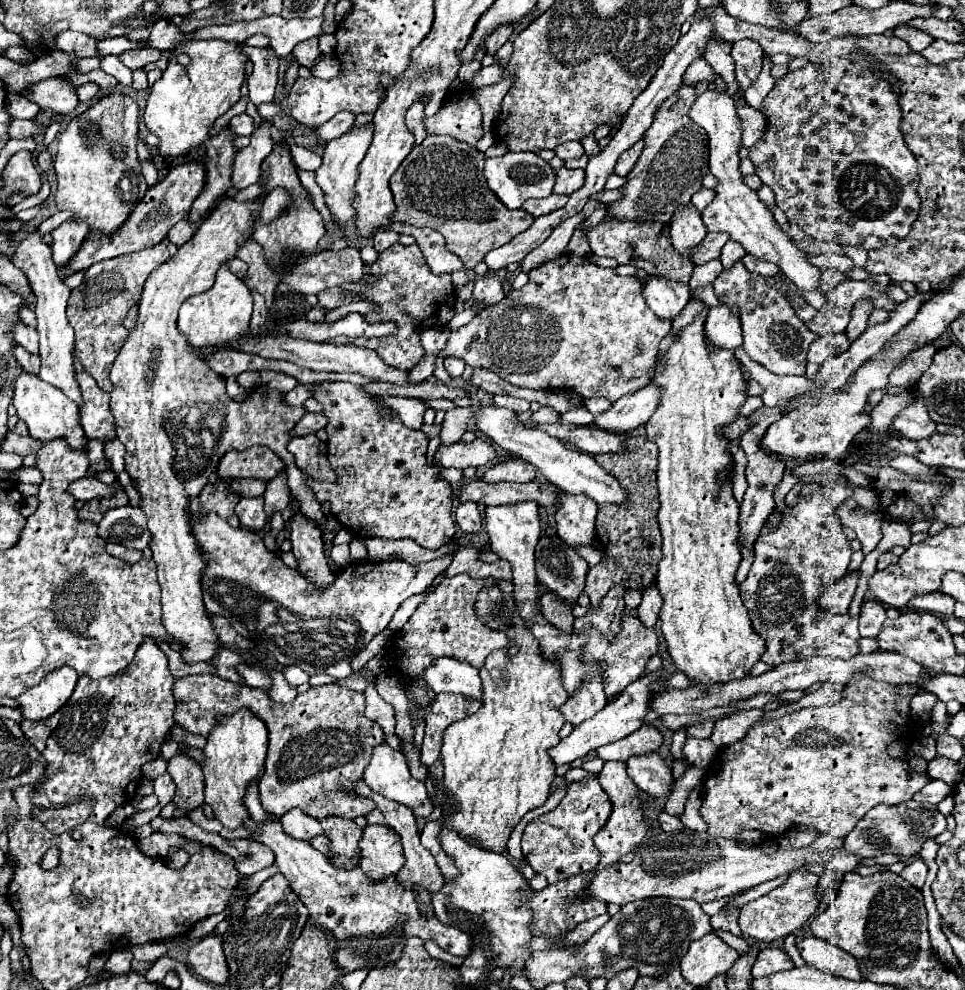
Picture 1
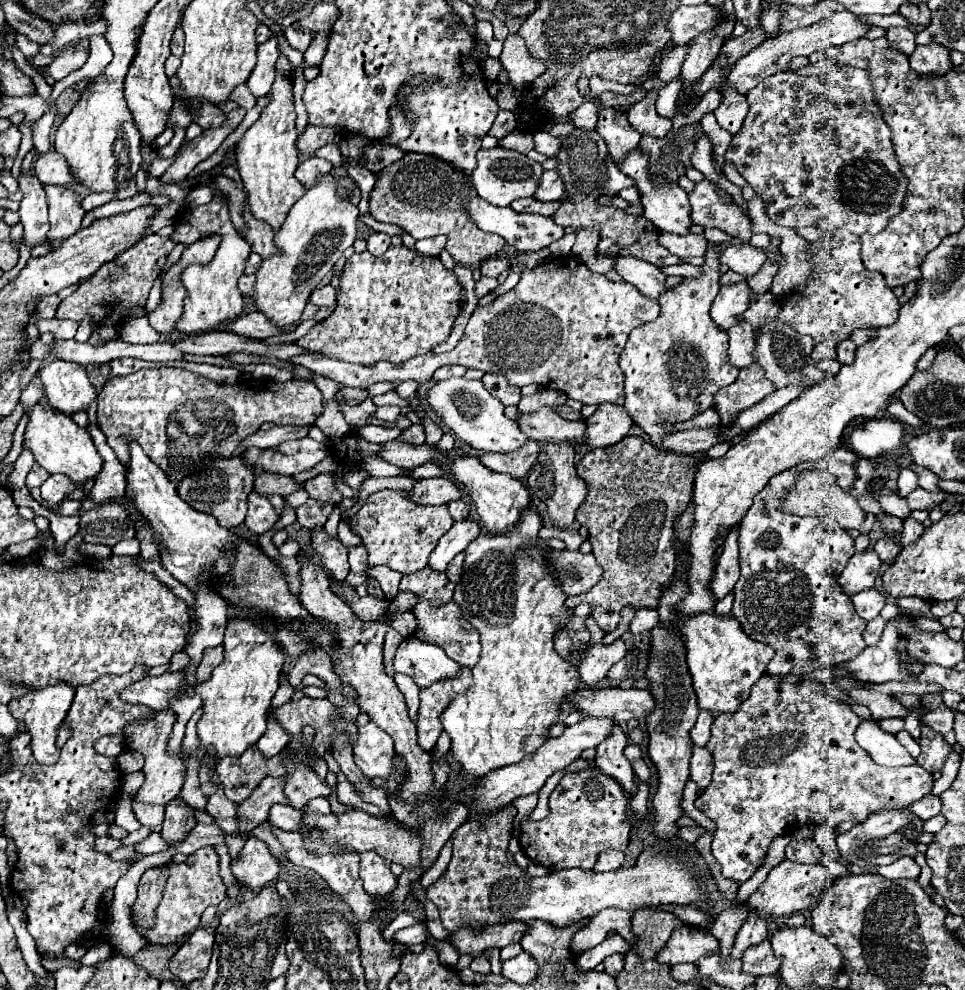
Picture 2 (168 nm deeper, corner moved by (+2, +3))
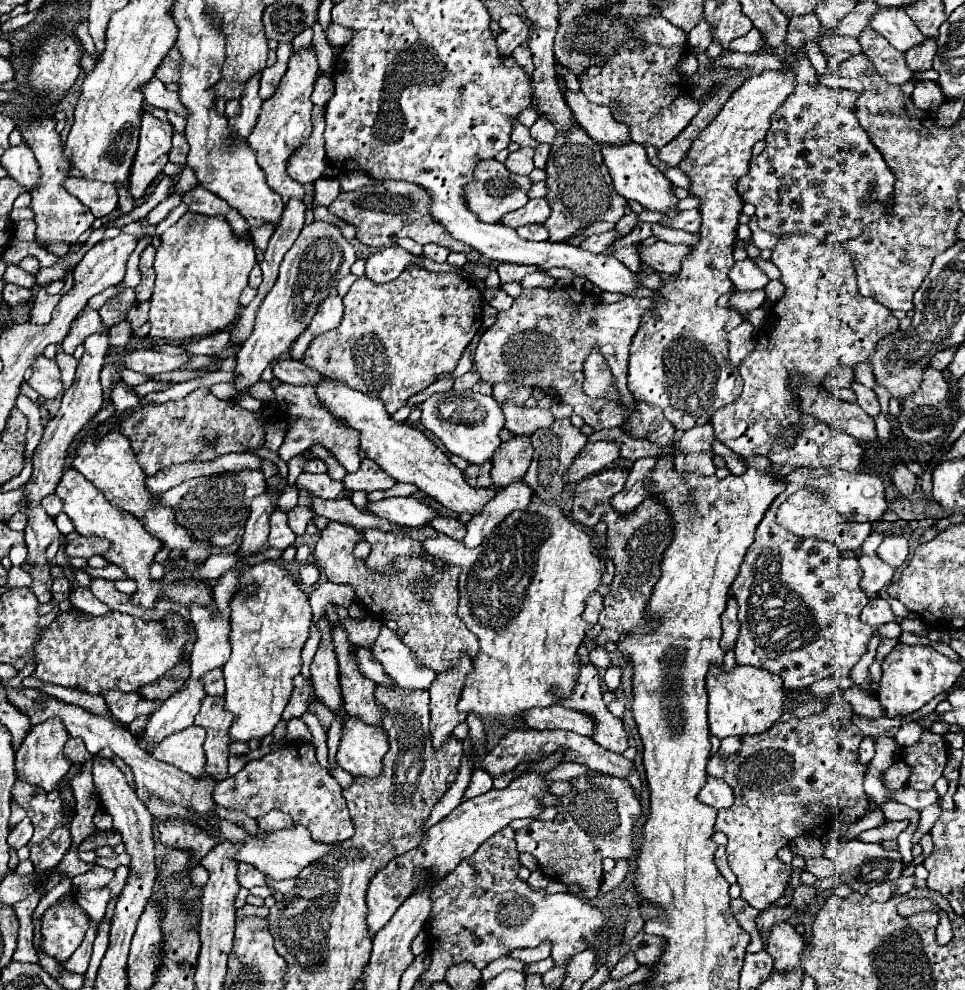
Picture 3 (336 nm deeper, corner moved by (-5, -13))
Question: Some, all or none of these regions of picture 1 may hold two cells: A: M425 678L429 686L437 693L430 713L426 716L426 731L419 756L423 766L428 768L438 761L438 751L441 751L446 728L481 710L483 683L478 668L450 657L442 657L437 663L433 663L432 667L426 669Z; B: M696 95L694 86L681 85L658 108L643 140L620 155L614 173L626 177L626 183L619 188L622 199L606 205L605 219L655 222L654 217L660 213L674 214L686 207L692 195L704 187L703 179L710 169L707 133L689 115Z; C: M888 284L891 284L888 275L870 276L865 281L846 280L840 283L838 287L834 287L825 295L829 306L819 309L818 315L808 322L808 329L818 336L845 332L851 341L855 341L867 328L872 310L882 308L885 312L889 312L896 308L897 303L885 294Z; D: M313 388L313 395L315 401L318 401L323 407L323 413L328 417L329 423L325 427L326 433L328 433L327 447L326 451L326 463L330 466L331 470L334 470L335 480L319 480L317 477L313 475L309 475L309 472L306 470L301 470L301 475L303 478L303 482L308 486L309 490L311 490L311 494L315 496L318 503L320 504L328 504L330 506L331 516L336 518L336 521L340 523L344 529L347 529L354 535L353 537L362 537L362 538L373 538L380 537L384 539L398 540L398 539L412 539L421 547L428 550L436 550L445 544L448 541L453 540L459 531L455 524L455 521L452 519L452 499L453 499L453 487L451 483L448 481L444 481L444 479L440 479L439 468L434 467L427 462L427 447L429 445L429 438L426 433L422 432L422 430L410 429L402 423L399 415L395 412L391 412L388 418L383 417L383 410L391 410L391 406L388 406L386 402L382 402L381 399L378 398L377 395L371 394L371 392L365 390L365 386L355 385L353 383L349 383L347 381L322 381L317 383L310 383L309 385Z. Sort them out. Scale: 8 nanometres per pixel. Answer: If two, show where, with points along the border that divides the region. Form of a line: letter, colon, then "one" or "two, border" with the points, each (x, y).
A: two, border (437, 694), (461, 694), (480, 702)
B: two, border (643, 140), (644, 146), (641, 153), (627, 173), (627, 176)
C: two, border (874, 308), (869, 298), (860, 298), (851, 308), (850, 318), (845, 331)
D: one

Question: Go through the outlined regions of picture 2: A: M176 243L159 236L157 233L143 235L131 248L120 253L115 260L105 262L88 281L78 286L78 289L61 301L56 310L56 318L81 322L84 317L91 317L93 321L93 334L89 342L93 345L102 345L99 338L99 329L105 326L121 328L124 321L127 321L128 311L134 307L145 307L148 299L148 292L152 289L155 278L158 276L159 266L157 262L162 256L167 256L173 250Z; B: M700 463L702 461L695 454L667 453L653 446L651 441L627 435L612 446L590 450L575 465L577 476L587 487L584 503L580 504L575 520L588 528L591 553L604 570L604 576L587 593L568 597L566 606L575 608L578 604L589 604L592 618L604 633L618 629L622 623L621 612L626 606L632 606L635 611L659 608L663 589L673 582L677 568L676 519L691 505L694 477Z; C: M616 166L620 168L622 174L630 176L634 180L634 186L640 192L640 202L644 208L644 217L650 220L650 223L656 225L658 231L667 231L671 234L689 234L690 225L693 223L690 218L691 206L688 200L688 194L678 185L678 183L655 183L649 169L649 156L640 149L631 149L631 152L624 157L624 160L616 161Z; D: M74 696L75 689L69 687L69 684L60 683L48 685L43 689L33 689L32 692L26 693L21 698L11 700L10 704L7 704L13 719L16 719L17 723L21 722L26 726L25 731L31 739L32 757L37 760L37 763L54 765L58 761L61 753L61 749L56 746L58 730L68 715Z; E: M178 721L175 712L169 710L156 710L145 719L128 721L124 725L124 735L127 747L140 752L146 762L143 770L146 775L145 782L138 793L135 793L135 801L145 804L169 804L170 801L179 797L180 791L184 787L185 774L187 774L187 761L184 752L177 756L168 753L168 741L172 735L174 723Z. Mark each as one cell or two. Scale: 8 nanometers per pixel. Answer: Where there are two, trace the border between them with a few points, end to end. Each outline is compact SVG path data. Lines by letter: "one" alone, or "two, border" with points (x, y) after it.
A: one
B: one
C: one
D: one
E: one

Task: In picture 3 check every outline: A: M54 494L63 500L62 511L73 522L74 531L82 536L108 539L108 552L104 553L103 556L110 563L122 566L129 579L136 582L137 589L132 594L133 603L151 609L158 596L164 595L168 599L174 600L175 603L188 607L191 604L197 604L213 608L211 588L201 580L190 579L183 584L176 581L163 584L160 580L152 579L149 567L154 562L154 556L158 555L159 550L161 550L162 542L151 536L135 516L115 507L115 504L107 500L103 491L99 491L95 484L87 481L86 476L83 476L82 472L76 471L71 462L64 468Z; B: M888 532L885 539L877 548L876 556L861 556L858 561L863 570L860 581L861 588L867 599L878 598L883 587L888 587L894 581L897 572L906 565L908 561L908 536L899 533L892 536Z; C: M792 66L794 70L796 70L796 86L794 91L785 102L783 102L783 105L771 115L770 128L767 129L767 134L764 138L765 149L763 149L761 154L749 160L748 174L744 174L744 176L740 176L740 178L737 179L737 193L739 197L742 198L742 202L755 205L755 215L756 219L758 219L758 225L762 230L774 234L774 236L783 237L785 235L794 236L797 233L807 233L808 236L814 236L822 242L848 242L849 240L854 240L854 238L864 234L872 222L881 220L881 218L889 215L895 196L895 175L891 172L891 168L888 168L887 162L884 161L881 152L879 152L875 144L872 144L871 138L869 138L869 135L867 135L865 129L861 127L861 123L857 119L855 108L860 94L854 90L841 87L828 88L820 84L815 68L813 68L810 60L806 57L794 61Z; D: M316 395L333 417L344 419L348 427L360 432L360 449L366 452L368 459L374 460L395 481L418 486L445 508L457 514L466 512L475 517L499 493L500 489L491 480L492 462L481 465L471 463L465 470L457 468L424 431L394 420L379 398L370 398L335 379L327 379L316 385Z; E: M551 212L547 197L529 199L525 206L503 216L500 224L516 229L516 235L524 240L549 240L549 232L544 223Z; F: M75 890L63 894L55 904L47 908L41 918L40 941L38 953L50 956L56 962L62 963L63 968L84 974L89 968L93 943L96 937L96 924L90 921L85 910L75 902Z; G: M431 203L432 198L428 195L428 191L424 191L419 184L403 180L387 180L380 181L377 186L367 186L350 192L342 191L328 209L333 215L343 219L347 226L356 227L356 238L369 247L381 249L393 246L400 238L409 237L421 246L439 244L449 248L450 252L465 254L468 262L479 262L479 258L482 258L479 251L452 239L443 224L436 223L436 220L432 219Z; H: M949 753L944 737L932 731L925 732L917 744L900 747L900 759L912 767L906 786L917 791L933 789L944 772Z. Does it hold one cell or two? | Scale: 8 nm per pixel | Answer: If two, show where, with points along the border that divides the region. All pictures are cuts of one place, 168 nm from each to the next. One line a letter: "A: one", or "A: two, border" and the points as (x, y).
A: one
B: two, border (876, 556), (886, 562), (896, 572)
C: one
D: two, border (462, 470), (462, 473), (473, 485), (493, 485)
E: two, border (543, 224), (524, 223), (516, 229)
F: two, border (90, 921), (82, 941), (70, 957), (62, 963)
G: one
H: one

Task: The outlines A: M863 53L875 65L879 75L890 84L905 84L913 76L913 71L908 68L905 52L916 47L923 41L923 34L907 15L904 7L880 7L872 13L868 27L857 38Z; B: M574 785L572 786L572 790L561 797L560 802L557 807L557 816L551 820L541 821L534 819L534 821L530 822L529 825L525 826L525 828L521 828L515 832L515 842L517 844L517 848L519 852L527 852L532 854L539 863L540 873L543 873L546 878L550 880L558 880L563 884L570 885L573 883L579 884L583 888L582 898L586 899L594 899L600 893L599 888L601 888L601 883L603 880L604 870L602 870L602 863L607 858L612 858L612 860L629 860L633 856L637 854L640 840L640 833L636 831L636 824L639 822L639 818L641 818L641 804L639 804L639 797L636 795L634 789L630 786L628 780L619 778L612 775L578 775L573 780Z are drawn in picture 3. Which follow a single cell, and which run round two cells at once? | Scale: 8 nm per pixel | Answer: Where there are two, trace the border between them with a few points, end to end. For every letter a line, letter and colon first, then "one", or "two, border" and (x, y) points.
A: two, border (868, 27), (878, 31), (893, 46), (904, 52)
B: one

